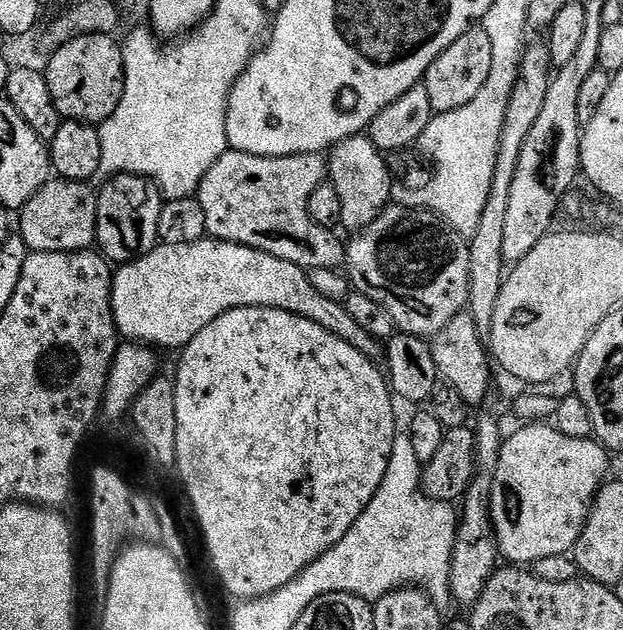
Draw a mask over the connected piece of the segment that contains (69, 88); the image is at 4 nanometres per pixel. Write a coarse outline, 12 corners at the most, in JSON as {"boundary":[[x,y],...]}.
{"boundary":[[111,35],[64,44],[45,75],[63,119],[100,124],[120,104]]}

